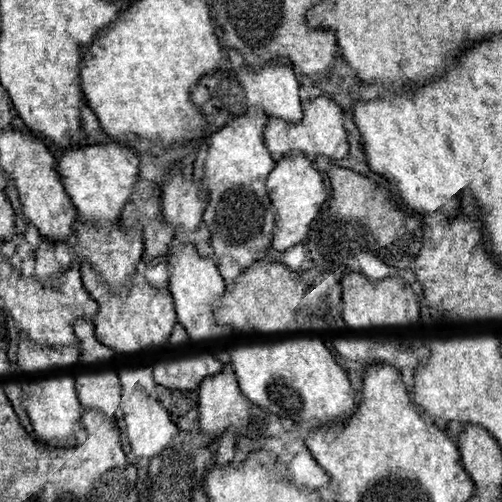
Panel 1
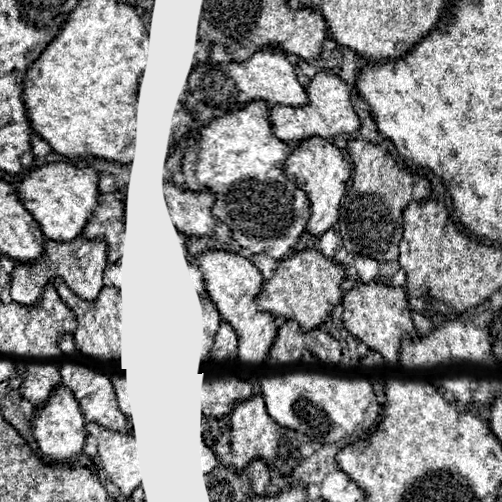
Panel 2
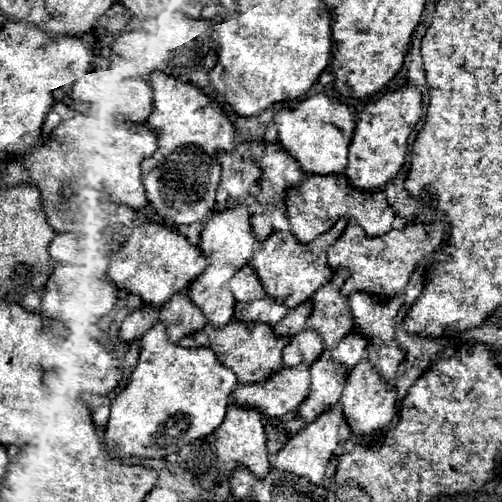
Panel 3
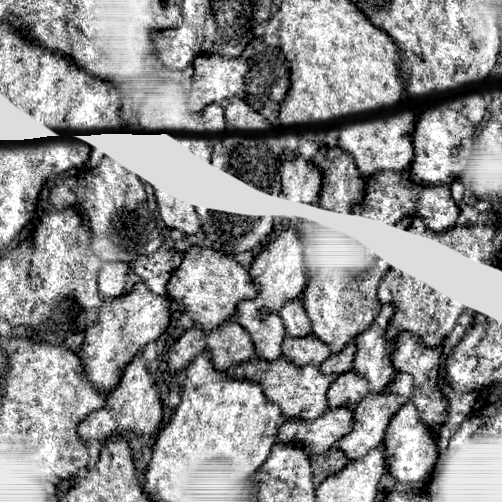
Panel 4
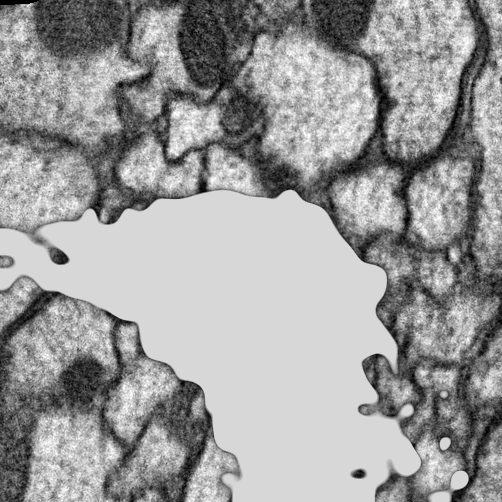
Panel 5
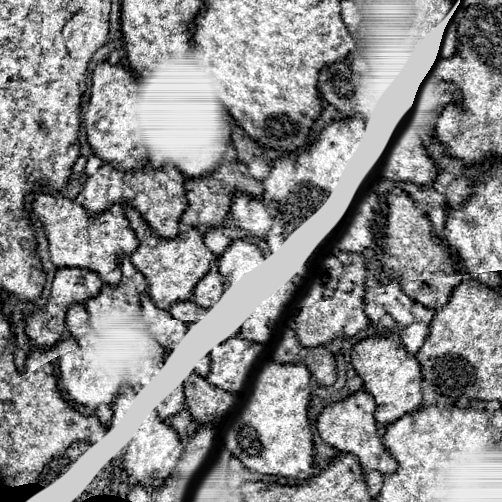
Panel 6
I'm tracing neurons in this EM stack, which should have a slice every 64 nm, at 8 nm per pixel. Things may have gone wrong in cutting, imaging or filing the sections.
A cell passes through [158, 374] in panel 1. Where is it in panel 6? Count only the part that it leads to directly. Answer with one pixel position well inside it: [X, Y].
[209, 406]

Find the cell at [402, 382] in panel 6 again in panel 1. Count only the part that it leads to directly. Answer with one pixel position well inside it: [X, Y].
[381, 316]

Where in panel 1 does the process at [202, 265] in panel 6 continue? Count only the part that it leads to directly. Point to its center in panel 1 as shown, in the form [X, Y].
[127, 319]

